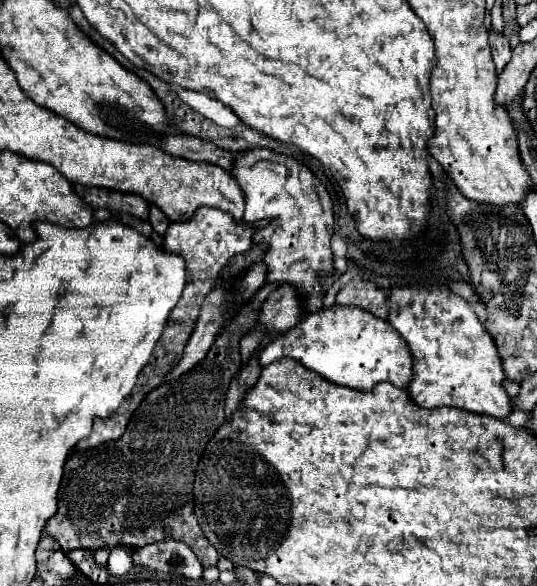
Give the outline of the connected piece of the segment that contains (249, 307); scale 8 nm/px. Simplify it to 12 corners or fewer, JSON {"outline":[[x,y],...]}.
{"outline":[[265,283],[117,441],[65,463],[45,535],[71,549],[169,535],[203,567],[195,467]]}

